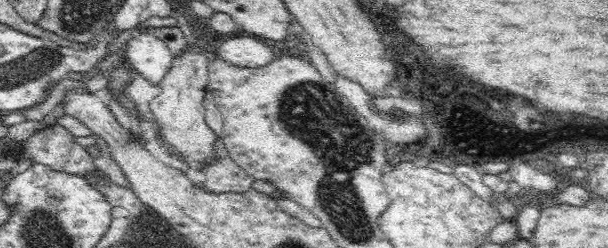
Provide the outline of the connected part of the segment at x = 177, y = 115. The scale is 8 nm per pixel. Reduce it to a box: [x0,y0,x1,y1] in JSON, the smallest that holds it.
[150,46,215,168]

